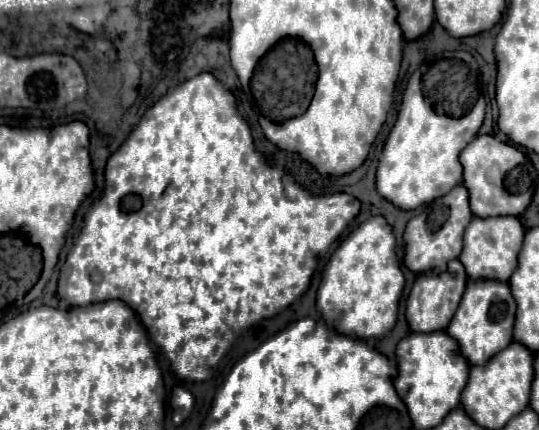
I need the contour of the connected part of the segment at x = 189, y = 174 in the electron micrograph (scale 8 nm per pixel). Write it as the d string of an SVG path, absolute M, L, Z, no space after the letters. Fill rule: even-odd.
M199 73L193 79L179 83L165 97L161 97L151 109L147 109L139 125L127 137L127 141L109 157L107 167L105 167L105 179L107 179L107 185L105 185L103 197L89 209L83 231L77 237L71 249L71 255L67 255L65 265L61 267L61 295L59 297L61 299L65 297L69 305L73 307L99 303L107 299L125 301L129 307L133 307L139 313L151 339L167 355L175 375L179 375L185 381L205 381L213 375L213 369L223 357L223 347L219 347L219 343L221 339L226 341L223 335L227 333L227 327L234 330L247 329L263 319L277 315L287 305L291 305L297 297L301 297L309 289L317 259L323 253L321 249L327 249L325 243L331 243L331 235L341 235L343 229L349 225L349 221L353 221L359 213L359 201L353 195L347 195L347 193L313 195L305 191L303 187L299 187L295 181L287 179L287 173L283 169L271 167L255 151L251 129L245 123L245 119L237 113L235 95L229 89L225 89L215 79L213 73Z

